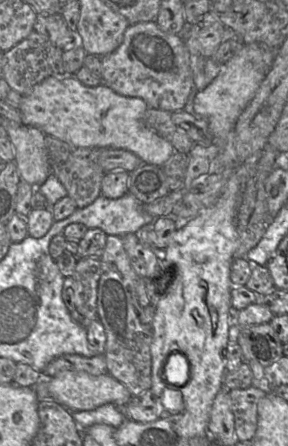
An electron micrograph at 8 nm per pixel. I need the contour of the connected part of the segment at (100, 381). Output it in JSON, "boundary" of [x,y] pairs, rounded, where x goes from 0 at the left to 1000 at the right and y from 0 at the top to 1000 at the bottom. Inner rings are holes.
{"boundary":[[[222,830],[174,848],[163,870],[174,890],[240,922],[323,919],[372,904],[431,913],[458,892],[438,865],[378,836],[316,841],[295,832]]]}

